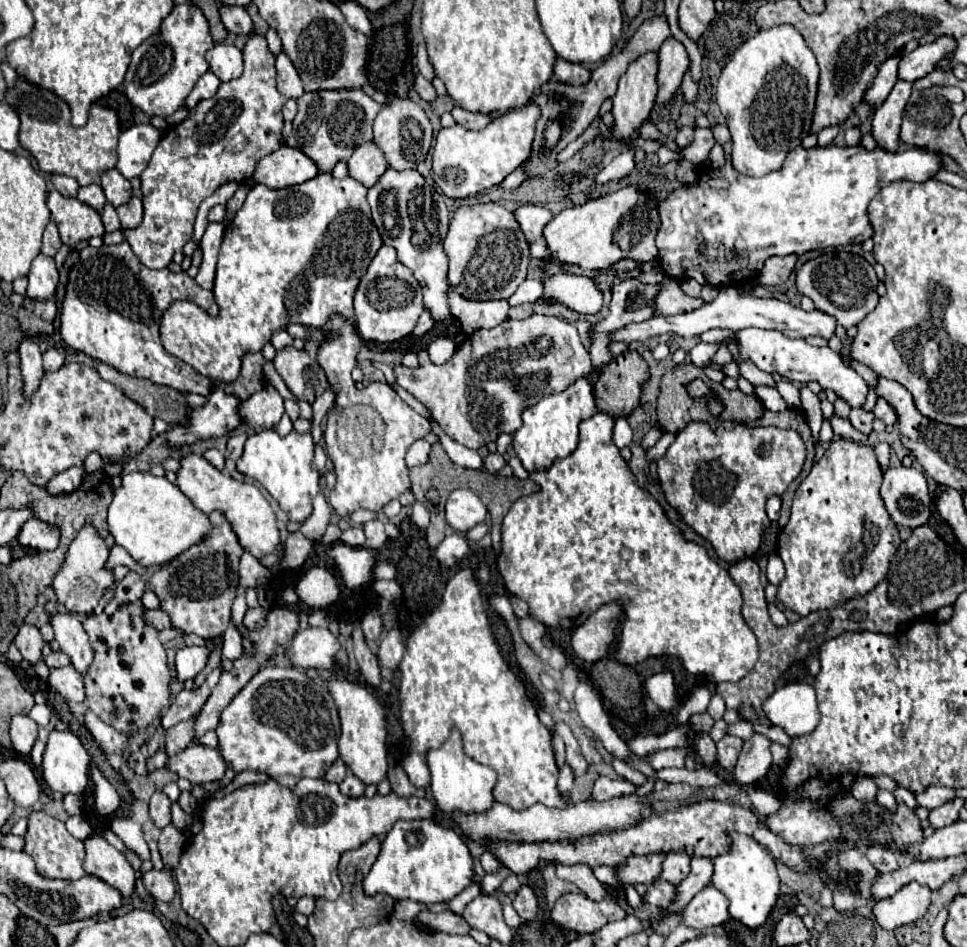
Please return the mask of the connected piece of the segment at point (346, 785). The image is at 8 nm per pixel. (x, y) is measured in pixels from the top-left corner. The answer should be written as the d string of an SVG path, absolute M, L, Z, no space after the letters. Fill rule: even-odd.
M350 772L348 776L346 776L346 780L340 784L340 792L344 794L344 796L362 796L364 794L364 784Z

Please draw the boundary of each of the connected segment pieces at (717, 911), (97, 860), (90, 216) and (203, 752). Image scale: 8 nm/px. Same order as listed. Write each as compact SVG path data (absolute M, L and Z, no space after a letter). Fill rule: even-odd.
M708 884L704 890L700 890L690 904L684 908L682 922L692 928L708 928L718 926L730 918L728 914L728 900L726 896L716 890L712 884Z
M90 836L86 842L86 874L94 874L110 886L118 888L126 902L130 902L130 894L134 890L134 870L114 846L110 846L102 836Z
M52 190L46 204L66 246L74 248L82 240L104 236L100 214L94 212L94 208L90 208L88 204L82 204L78 198L64 198L56 190Z
M188 746L178 756L172 756L166 764L180 778L190 780L192 784L210 784L224 778L226 762L220 752L206 746Z

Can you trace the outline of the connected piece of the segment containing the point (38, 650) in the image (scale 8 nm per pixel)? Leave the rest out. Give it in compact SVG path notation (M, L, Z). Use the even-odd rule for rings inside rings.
M24 624L14 640L14 644L18 646L20 654L24 660L28 660L32 666L38 664L42 660L42 648L44 648L44 640L42 640L42 634L38 632L36 626L28 626Z

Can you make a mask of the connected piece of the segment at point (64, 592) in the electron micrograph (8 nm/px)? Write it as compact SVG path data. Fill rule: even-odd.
M94 526L84 528L74 538L74 542L70 544L66 562L64 562L64 566L60 568L60 572L56 574L56 578L52 582L52 588L58 596L58 602L64 604L70 612L90 614L98 606L98 600L102 598L106 588L114 582L114 574L110 570L104 570L106 560L108 560L108 548L106 548L104 540L98 536L96 528Z

